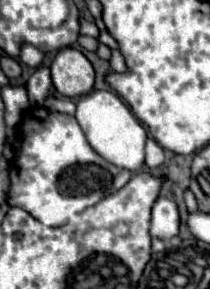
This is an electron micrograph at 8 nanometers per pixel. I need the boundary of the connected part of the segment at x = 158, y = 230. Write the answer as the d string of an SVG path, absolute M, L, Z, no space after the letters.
M159 197L153 205L151 213L151 237L157 237L161 241L169 241L179 233L179 209L177 203L165 197Z

